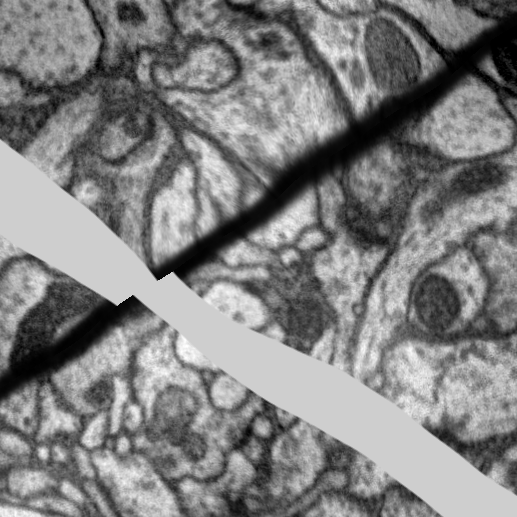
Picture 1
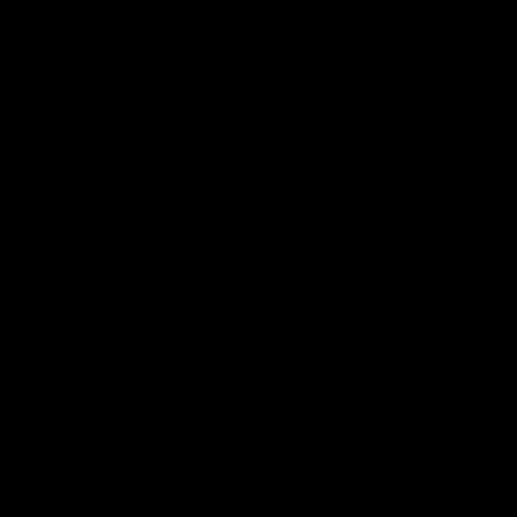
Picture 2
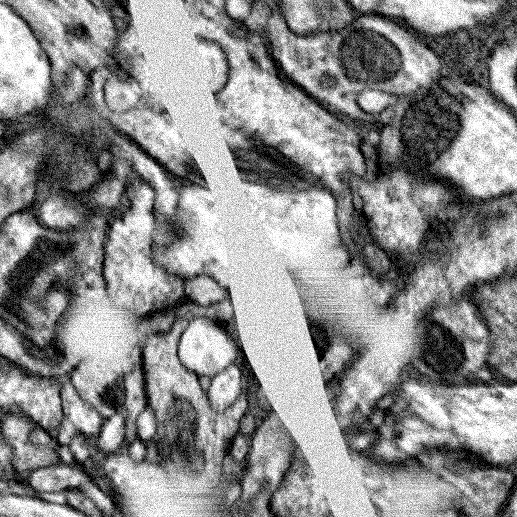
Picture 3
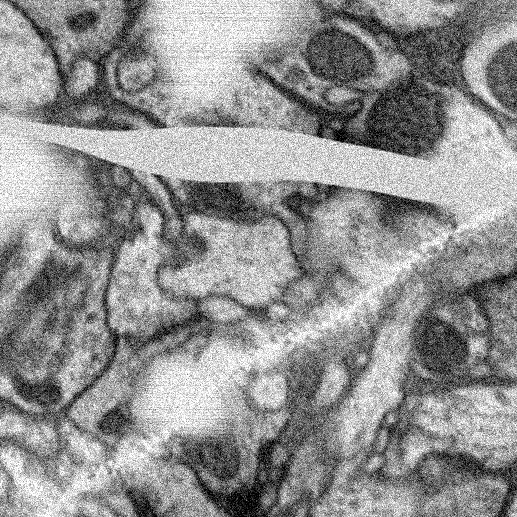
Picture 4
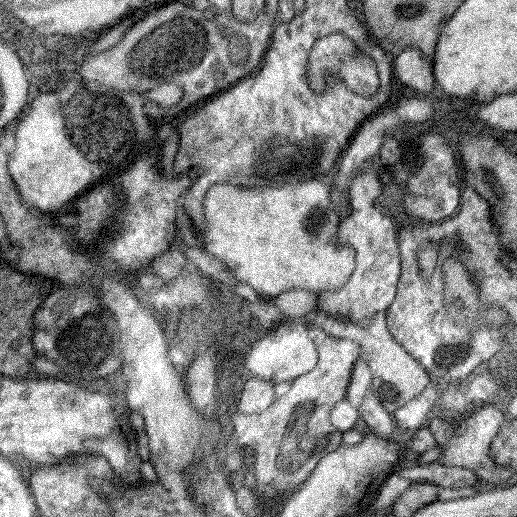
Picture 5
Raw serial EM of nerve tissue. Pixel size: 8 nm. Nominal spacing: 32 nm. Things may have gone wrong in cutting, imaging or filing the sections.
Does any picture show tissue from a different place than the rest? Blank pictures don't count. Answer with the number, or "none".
none

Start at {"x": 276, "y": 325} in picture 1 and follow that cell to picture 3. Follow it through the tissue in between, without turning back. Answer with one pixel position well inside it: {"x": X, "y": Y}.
{"x": 224, "y": 391}

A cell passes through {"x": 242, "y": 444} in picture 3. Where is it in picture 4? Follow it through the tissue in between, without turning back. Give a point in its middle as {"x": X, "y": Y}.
{"x": 278, "y": 456}

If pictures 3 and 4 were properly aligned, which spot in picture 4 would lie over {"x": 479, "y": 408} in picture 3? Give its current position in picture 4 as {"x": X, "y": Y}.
{"x": 479, "y": 410}

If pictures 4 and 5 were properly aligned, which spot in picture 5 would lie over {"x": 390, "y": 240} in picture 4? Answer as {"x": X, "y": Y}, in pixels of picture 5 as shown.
{"x": 122, "y": 218}

